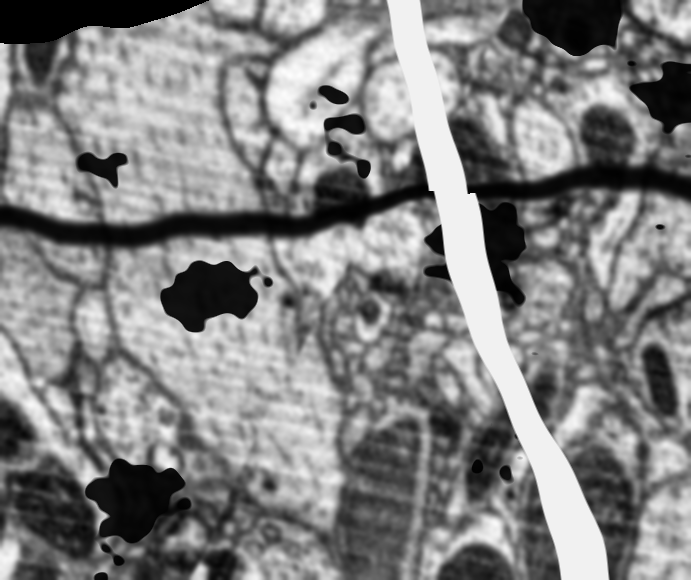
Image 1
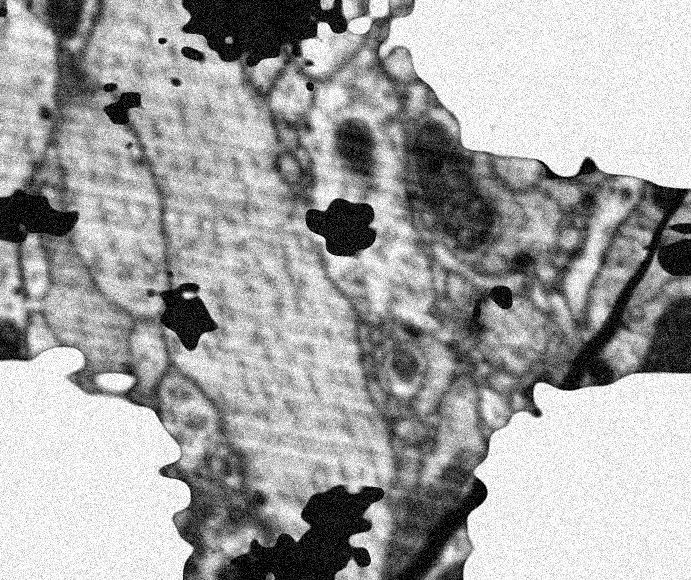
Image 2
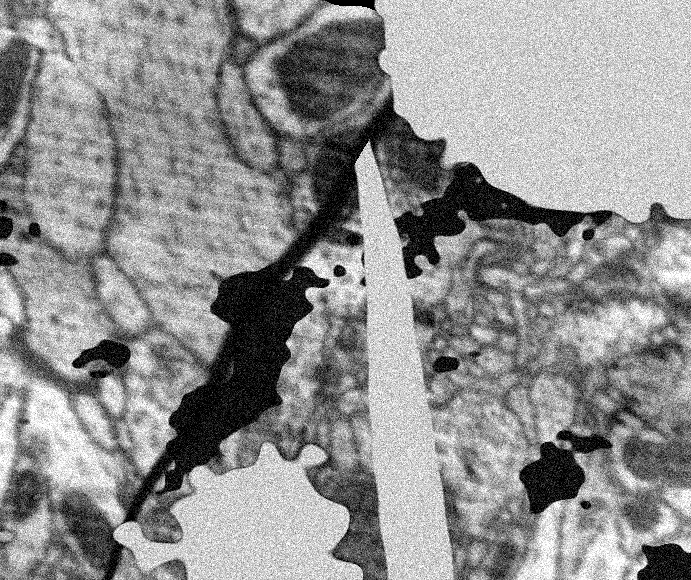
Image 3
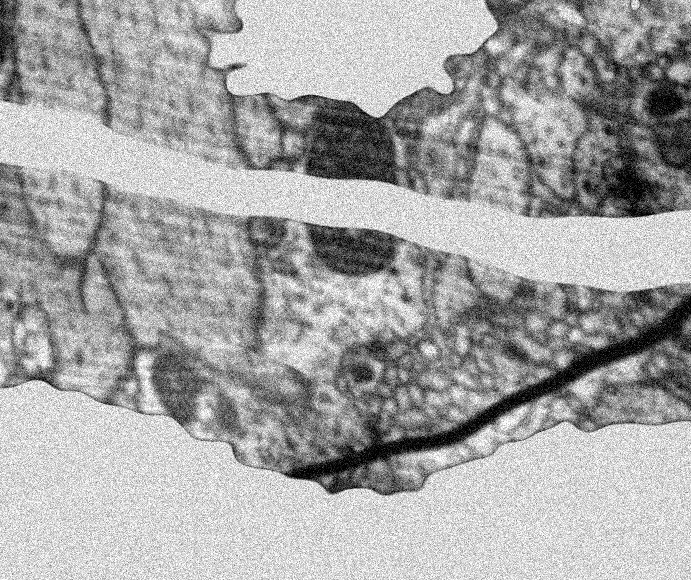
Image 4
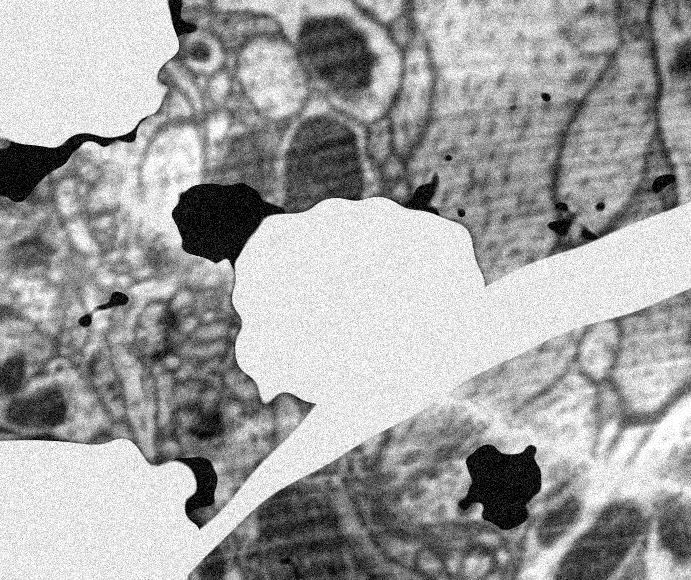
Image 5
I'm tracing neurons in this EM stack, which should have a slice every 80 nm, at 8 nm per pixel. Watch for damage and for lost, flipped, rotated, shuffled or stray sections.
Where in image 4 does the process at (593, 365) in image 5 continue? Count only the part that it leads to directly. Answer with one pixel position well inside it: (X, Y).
(102, 303)

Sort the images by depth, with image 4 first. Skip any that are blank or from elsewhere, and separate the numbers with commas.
4, 3, 5, 1, 2

